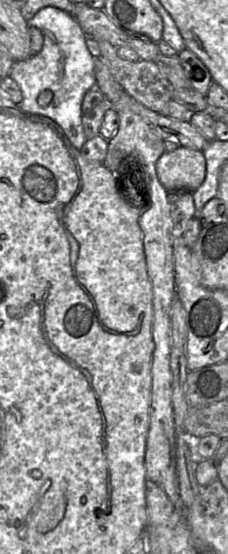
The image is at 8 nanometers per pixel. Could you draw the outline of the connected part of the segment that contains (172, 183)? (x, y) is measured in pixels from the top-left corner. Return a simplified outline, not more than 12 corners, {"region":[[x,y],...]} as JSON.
{"region":[[202,150],[165,151],[156,172],[167,191],[194,192],[206,175]]}

